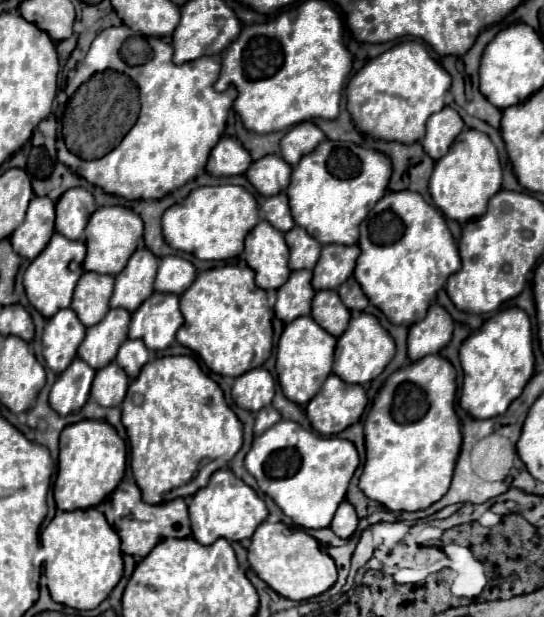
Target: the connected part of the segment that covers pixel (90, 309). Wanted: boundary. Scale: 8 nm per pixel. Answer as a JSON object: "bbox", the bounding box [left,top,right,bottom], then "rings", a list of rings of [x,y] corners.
{"bbox":[71,271,115,327],"rings":[[[85,271],[83,277],[77,281],[71,309],[79,313],[79,319],[83,321],[83,325],[91,327],[105,317],[109,309],[113,283],[115,279],[111,275],[101,275],[91,271]]]}

